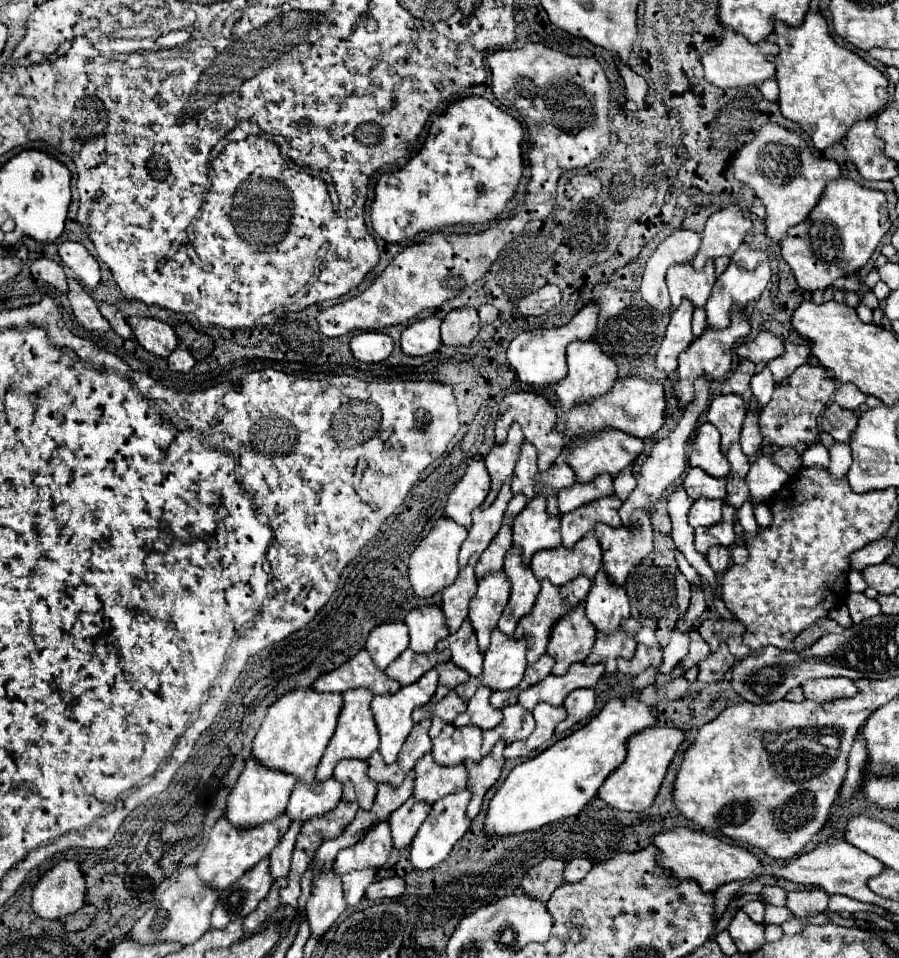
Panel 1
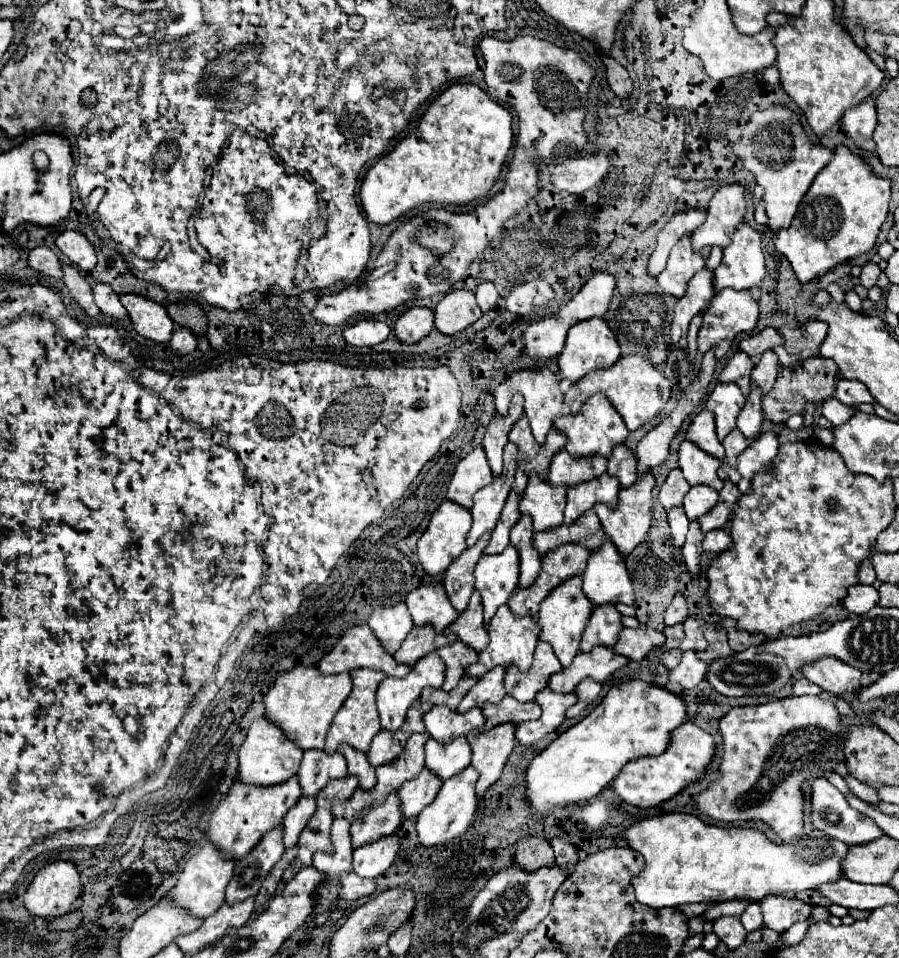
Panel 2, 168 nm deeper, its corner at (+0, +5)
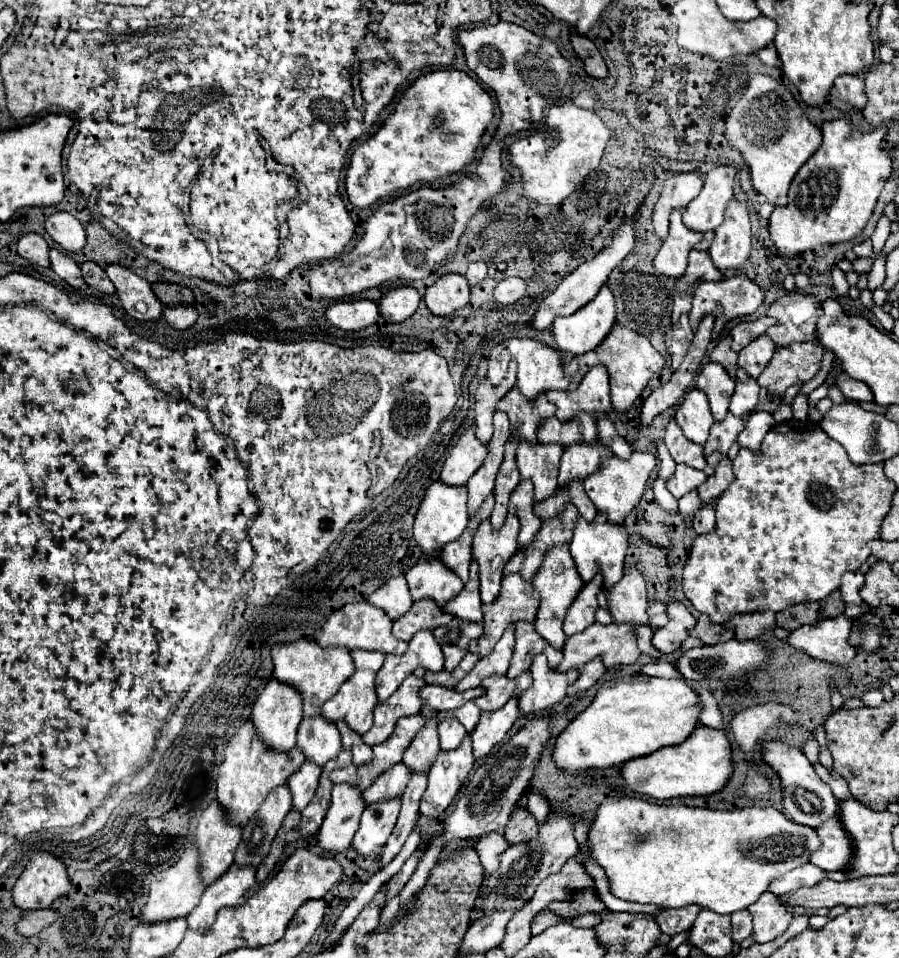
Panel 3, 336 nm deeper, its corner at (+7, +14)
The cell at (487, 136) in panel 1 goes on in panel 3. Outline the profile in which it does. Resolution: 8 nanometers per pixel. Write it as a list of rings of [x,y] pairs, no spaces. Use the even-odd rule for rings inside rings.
[[[434,70],[420,76],[402,94],[396,110],[386,118],[382,128],[362,142],[350,160],[346,172],[346,194],[356,208],[370,208],[378,200],[406,190],[414,184],[432,184],[432,180],[460,174],[476,160],[476,150],[484,132],[494,118],[494,102],[490,94],[466,72],[460,70]]]

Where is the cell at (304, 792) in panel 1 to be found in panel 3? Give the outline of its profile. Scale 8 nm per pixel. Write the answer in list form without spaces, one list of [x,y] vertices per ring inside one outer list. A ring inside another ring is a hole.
[[[320,716],[314,720],[302,720],[296,746],[310,762],[318,766],[324,766],[328,760],[336,758],[342,750],[336,726],[328,720],[322,720]]]

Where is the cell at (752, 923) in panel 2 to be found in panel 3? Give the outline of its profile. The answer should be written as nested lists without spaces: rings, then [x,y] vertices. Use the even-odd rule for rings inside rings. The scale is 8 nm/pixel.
[[[748,910],[732,914],[732,938],[734,942],[742,942],[752,934],[752,916]]]

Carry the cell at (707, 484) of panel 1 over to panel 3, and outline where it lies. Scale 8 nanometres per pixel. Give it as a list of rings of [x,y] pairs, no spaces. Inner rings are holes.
[[[672,420],[668,426],[666,426],[666,434],[664,434],[664,442],[670,450],[670,456],[678,462],[678,464],[686,464],[686,466],[692,466],[696,470],[702,470],[706,472],[708,476],[714,474],[714,468],[706,462],[706,456],[704,456],[704,450],[702,446],[690,442],[682,428],[678,428],[678,424]]]

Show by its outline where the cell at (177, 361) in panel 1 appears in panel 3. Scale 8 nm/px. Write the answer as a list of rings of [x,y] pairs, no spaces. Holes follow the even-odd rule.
[[[178,306],[178,308],[164,308],[164,318],[174,330],[188,330],[196,318],[198,312],[194,306]]]

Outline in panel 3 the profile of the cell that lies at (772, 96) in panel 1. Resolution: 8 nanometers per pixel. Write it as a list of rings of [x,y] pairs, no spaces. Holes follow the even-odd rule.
[[[774,44],[762,48],[762,50],[758,52],[758,58],[760,58],[764,64],[768,64],[768,66],[778,66],[778,54],[774,52]]]

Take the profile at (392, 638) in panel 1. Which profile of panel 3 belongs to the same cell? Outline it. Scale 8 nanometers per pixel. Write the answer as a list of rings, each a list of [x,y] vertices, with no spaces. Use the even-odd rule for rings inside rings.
[[[396,576],[396,578],[388,580],[382,588],[372,592],[368,602],[372,606],[384,610],[390,620],[398,620],[412,606],[410,592],[408,592],[408,586],[406,586],[406,578]]]

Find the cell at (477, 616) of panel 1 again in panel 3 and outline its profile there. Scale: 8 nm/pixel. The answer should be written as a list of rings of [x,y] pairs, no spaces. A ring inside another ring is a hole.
[[[508,516],[504,526],[498,532],[492,532],[490,522],[482,522],[472,546],[472,556],[480,566],[480,594],[482,602],[490,604],[498,592],[502,582],[502,570],[506,562],[518,552],[518,520]]]

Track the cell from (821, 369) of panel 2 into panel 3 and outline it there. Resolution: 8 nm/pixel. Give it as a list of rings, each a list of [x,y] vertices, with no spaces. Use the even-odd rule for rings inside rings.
[[[812,342],[776,348],[770,364],[758,376],[758,384],[768,394],[782,396],[786,388],[812,380],[822,368],[822,356],[824,348]]]

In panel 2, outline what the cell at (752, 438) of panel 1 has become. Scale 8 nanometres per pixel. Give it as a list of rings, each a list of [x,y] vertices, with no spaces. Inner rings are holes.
[[[751,381],[751,395],[747,397],[745,407],[741,409],[739,417],[737,417],[737,429],[747,437],[753,439],[761,433],[761,425],[763,425],[763,411],[761,411],[761,389]]]

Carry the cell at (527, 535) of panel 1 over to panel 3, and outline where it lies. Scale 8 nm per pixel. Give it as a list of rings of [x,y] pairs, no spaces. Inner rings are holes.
[[[518,444],[516,460],[520,480],[530,480],[534,484],[534,502],[544,502],[558,490],[556,476],[562,452],[558,444]]]

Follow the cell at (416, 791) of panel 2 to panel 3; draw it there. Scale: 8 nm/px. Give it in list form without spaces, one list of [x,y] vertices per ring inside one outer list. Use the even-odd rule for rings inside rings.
[[[422,706],[420,714],[426,718],[426,728],[422,728],[422,734],[414,738],[414,744],[404,752],[402,764],[412,772],[428,772],[440,752],[440,742],[438,742],[438,732],[436,732],[436,722],[434,716],[436,712],[432,708]]]

